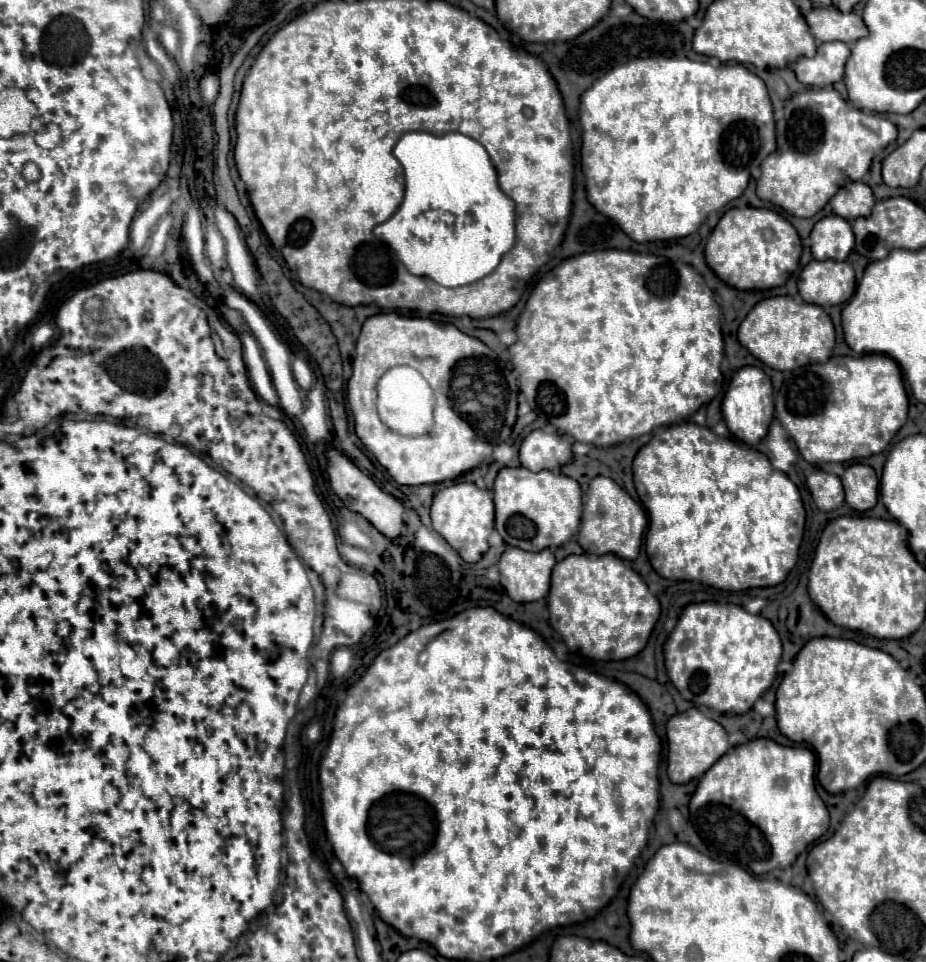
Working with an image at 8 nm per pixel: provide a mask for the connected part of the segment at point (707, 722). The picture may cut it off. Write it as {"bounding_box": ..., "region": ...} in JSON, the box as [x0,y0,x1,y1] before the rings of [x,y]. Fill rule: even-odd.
{"bounding_box":[667,707,729,785],"region":[[[697,707],[677,713],[667,723],[667,743],[669,743],[669,763],[667,773],[671,783],[685,785],[691,779],[699,779],[725,751],[729,749],[727,731],[713,719],[705,717]]]}

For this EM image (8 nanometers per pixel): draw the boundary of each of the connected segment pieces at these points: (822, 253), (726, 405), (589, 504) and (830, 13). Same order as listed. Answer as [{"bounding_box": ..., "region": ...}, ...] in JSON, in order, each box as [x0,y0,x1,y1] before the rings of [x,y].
[{"bounding_box":[803,215,855,259],"region":[[[829,215],[829,217],[823,217],[821,221],[817,221],[809,237],[803,241],[804,245],[810,247],[815,259],[847,259],[847,255],[855,248],[855,235],[849,221],[845,221],[837,215]]]},{"bounding_box":[721,367,775,445],"region":[[[759,367],[739,369],[733,375],[729,389],[727,389],[723,403],[721,403],[721,413],[723,413],[725,425],[727,425],[730,434],[742,443],[757,445],[767,435],[767,427],[773,419],[773,411],[775,411],[775,407],[773,407],[771,379]]]},{"bounding_box":[579,477,647,561],"region":[[[595,477],[589,483],[589,491],[585,495],[585,507],[581,517],[581,531],[579,531],[579,545],[589,555],[605,555],[613,553],[621,559],[633,561],[639,555],[643,533],[647,529],[647,515],[639,503],[635,503],[627,491],[623,491],[613,479],[609,477]]]},{"bounding_box":[805,7,869,43],"region":[[[835,7],[811,9],[805,19],[807,19],[809,29],[817,41],[853,43],[853,41],[857,41],[869,33],[859,15],[841,13]]]}]

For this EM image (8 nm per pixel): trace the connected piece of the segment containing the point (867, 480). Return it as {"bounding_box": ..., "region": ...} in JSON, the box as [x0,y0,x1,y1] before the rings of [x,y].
{"bounding_box":[841,465,879,511],"region":[[[849,465],[841,477],[845,487],[845,503],[855,511],[869,511],[877,503],[879,479],[869,465]]]}

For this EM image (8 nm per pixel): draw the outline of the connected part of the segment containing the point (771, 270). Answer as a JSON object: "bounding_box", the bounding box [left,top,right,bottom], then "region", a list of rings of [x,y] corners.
{"bounding_box":[705,207,801,291],"region":[[[733,207],[713,229],[705,245],[707,265],[727,285],[741,291],[781,287],[789,275],[799,267],[801,239],[795,227],[771,209]]]}

